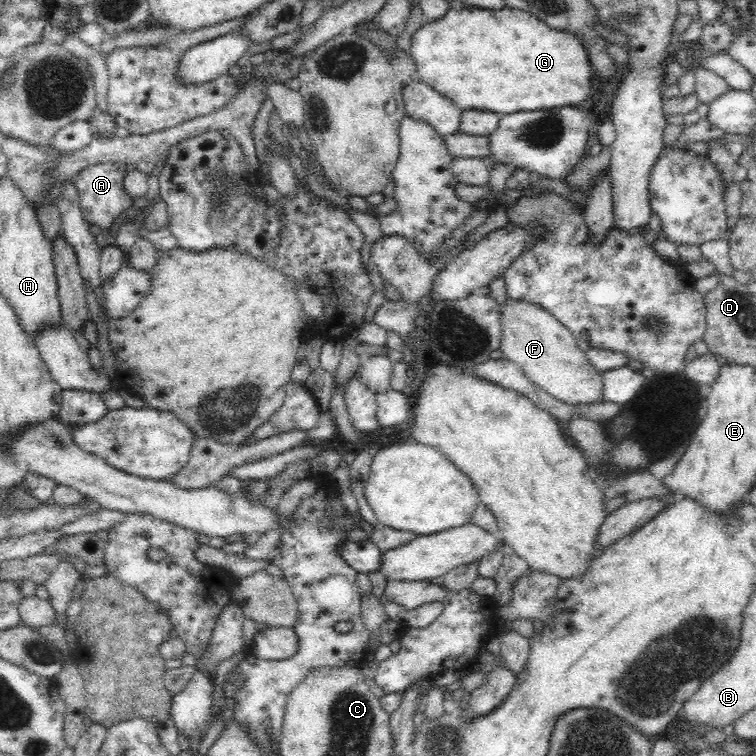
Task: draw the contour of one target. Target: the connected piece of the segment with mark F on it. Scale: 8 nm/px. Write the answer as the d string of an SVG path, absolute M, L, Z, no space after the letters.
M523 300L507 301L500 306L500 323L502 323L502 340L500 350L508 360L515 362L530 382L539 386L544 392L566 404L592 404L602 400L603 380L601 372L587 359L585 352L576 345L577 339L550 312Z

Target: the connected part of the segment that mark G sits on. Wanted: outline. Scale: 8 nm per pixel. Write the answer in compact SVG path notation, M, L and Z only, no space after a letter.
M450 8L440 20L432 20L432 22L425 22L421 28L418 28L414 34L412 34L411 40L411 56L416 63L416 79L428 84L434 90L437 90L444 98L449 98L458 108L462 110L486 110L498 113L500 115L518 112L553 109L563 106L576 106L580 102L586 100L590 96L592 91L592 65L588 64L588 58L586 58L586 51L582 42L572 36L572 34L564 34L560 30L552 30L548 28L542 20L538 20L538 17L528 14L528 12L522 12L522 10L502 8L502 9L480 9L480 8L460 8L460 10L454 10Z

